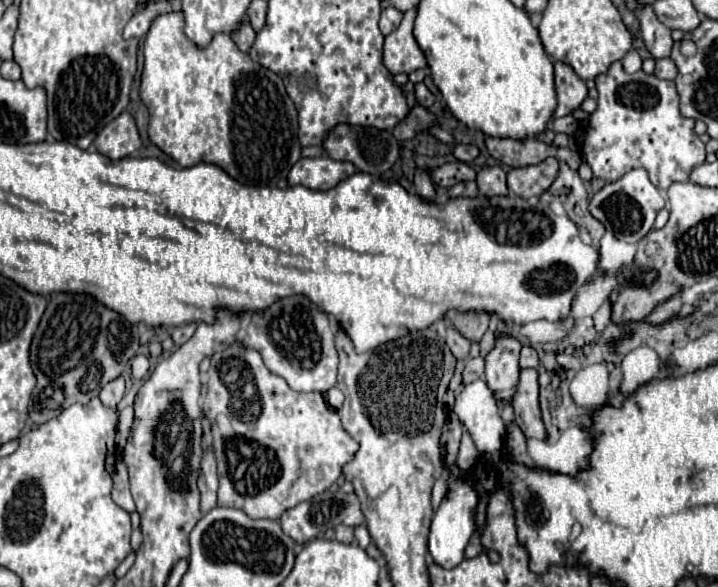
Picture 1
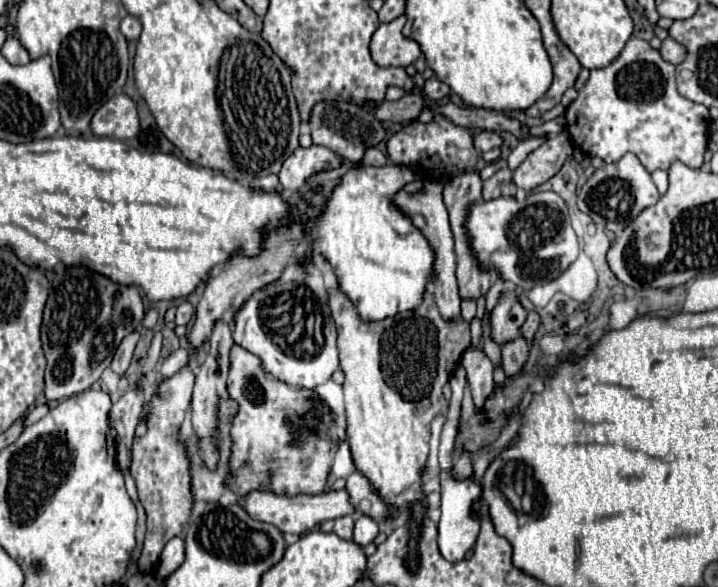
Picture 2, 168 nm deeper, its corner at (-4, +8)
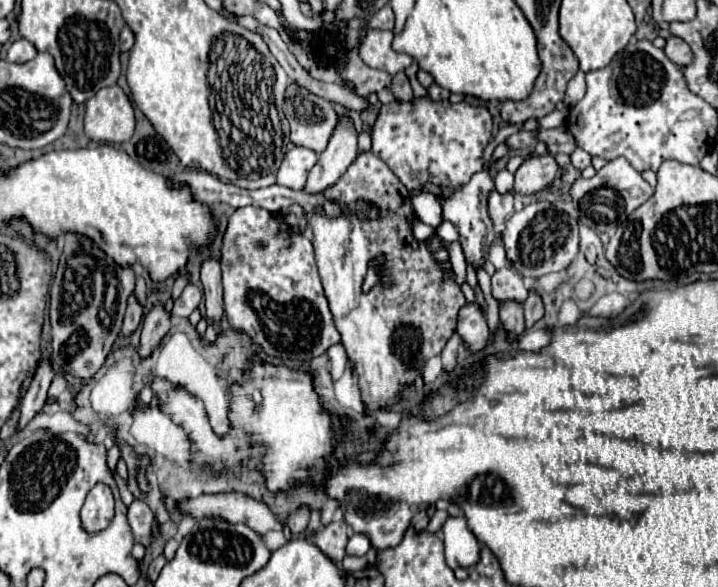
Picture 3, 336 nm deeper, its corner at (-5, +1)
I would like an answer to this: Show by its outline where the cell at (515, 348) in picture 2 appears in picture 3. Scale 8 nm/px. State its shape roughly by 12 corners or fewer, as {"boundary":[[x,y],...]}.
{"boundary":[[517,303],[499,307],[507,341],[525,331],[523,307]]}

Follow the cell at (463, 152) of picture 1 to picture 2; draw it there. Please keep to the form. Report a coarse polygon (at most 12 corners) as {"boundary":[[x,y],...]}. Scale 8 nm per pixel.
{"boundary":[[478,132],[476,148],[488,152],[502,146],[502,136],[496,132]]}

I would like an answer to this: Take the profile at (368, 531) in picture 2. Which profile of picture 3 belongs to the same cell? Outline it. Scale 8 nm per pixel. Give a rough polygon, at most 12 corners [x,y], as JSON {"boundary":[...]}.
{"boundary":[[355,533],[349,539],[347,555],[363,557],[371,549],[365,535]]}

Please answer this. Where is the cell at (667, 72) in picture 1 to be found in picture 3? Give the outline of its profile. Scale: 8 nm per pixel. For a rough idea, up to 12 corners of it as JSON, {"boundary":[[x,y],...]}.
{"boundary":[[679,37],[667,39],[665,55],[679,67],[693,59],[689,45]]}

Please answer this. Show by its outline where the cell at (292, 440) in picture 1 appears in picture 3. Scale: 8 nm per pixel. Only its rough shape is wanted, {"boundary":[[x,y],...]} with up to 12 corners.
{"boundary":[[301,505],[289,517],[293,533],[305,531],[309,521],[307,505]]}

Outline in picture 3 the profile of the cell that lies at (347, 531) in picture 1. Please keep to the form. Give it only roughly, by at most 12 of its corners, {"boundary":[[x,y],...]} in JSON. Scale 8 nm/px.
{"boundary":[[329,523],[313,543],[337,563],[345,557],[349,525]]}

